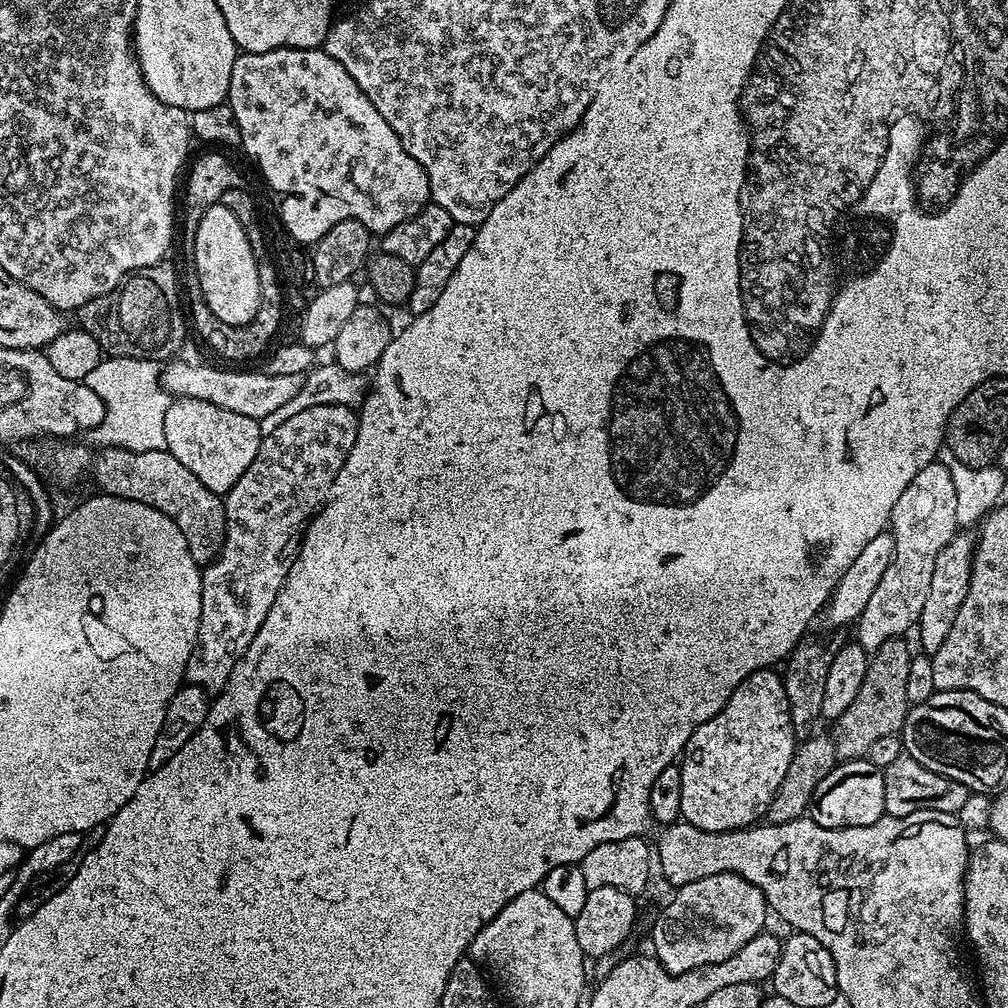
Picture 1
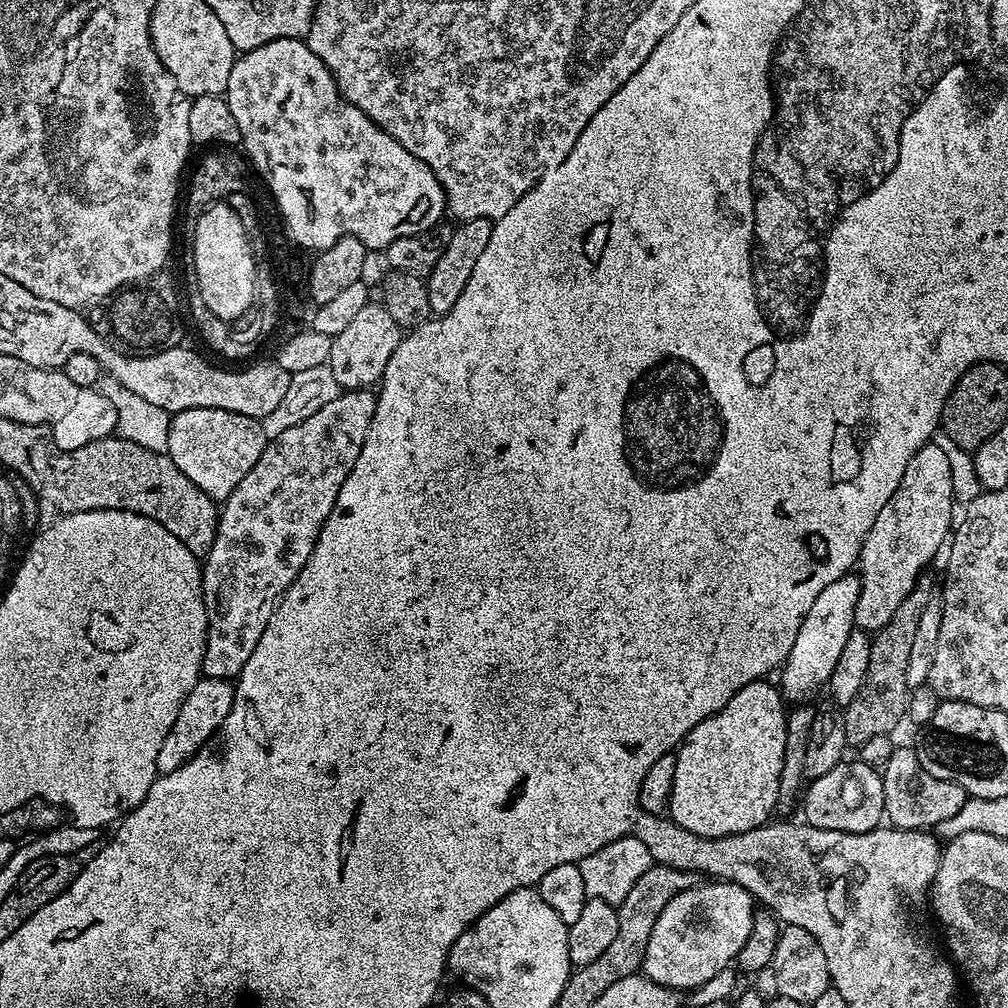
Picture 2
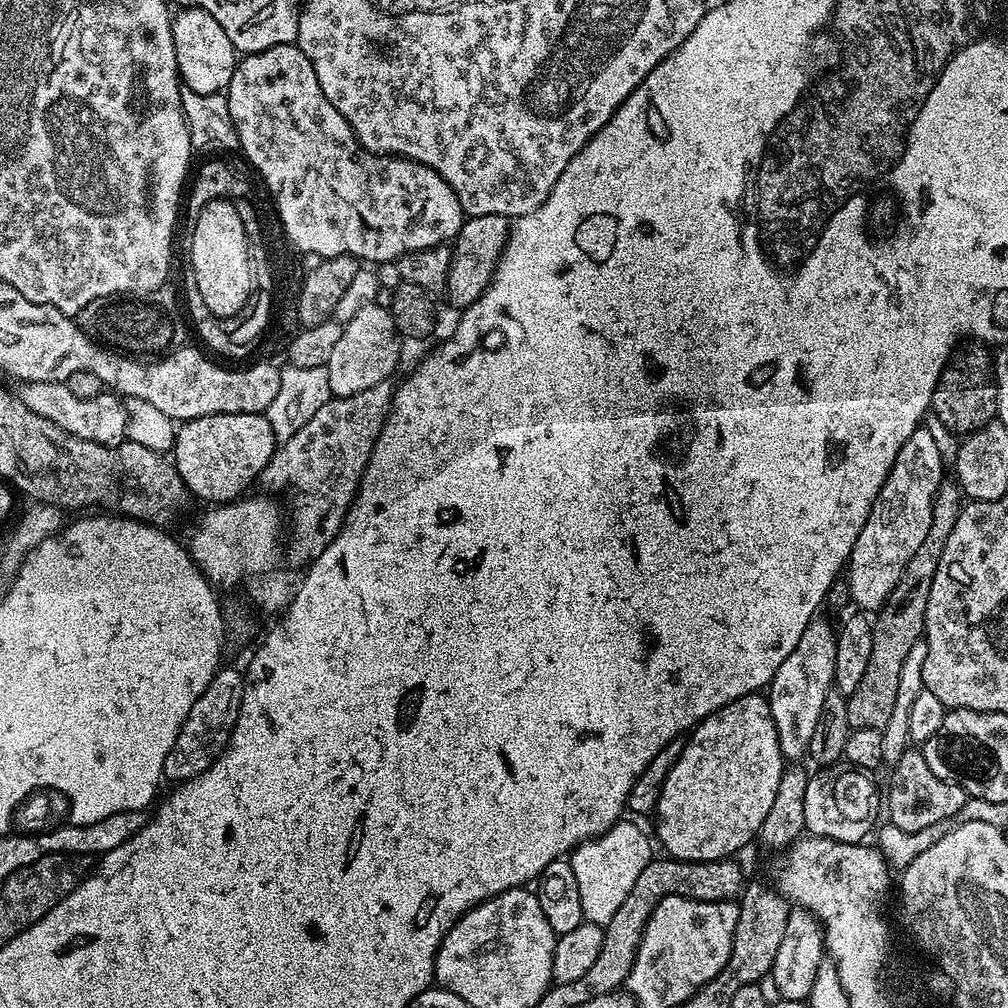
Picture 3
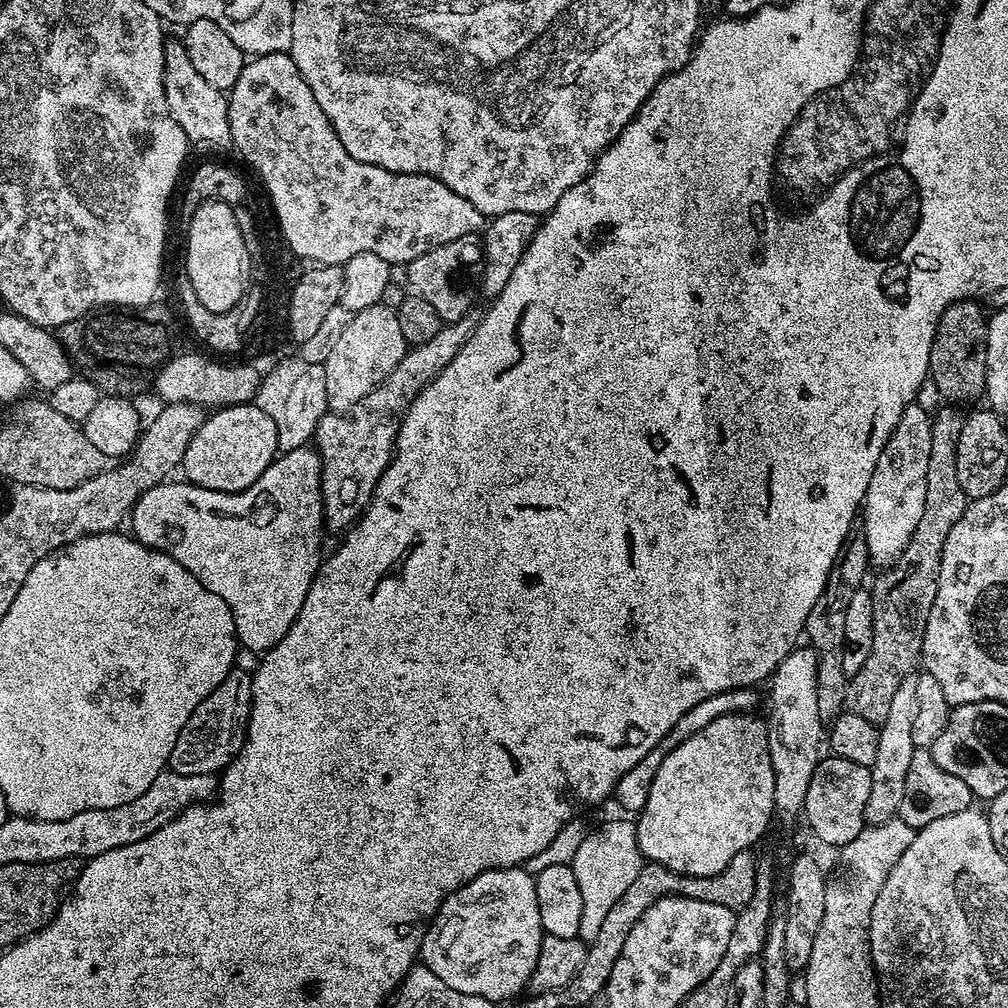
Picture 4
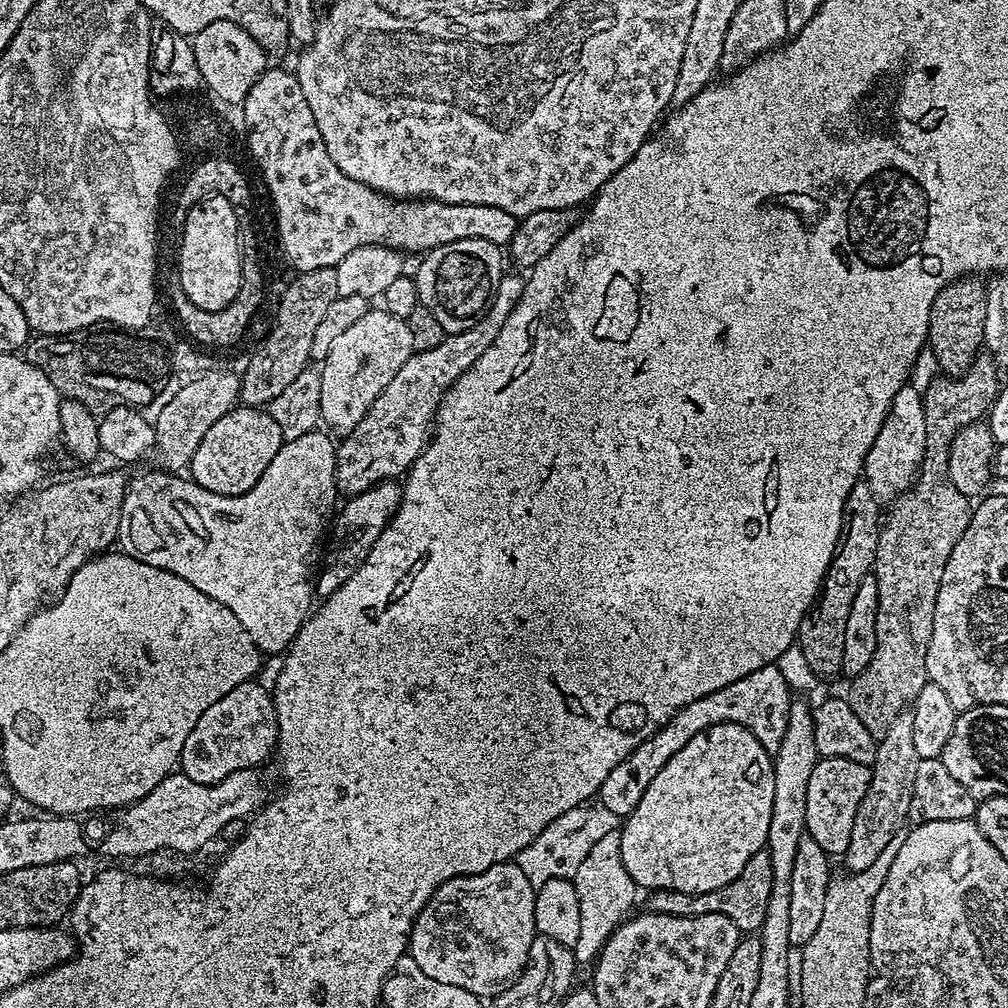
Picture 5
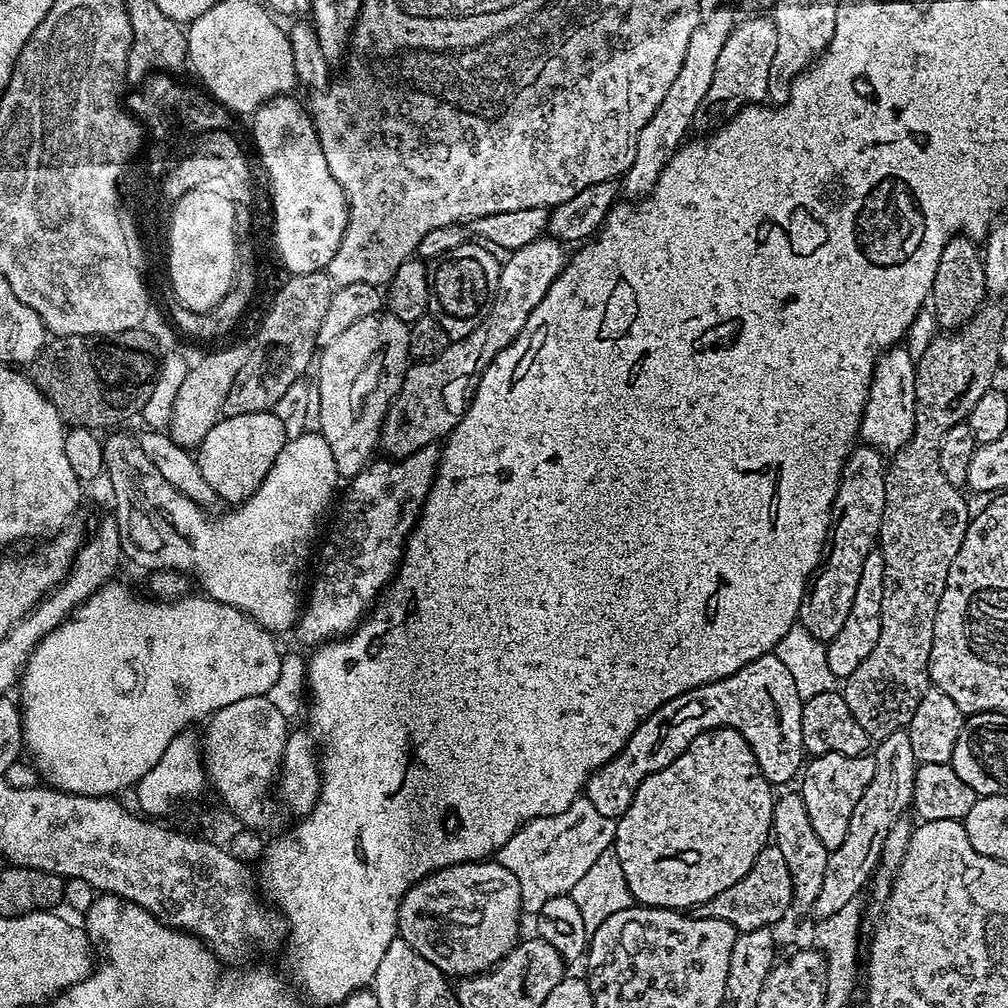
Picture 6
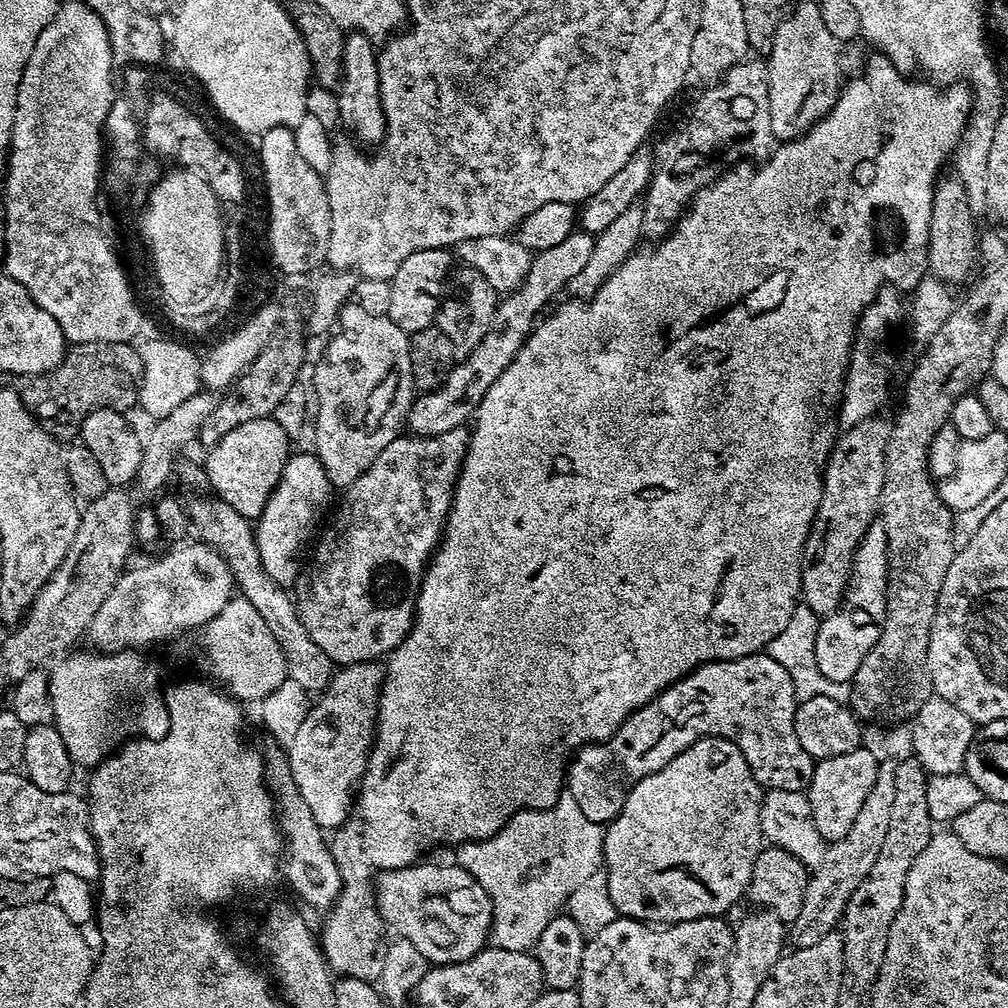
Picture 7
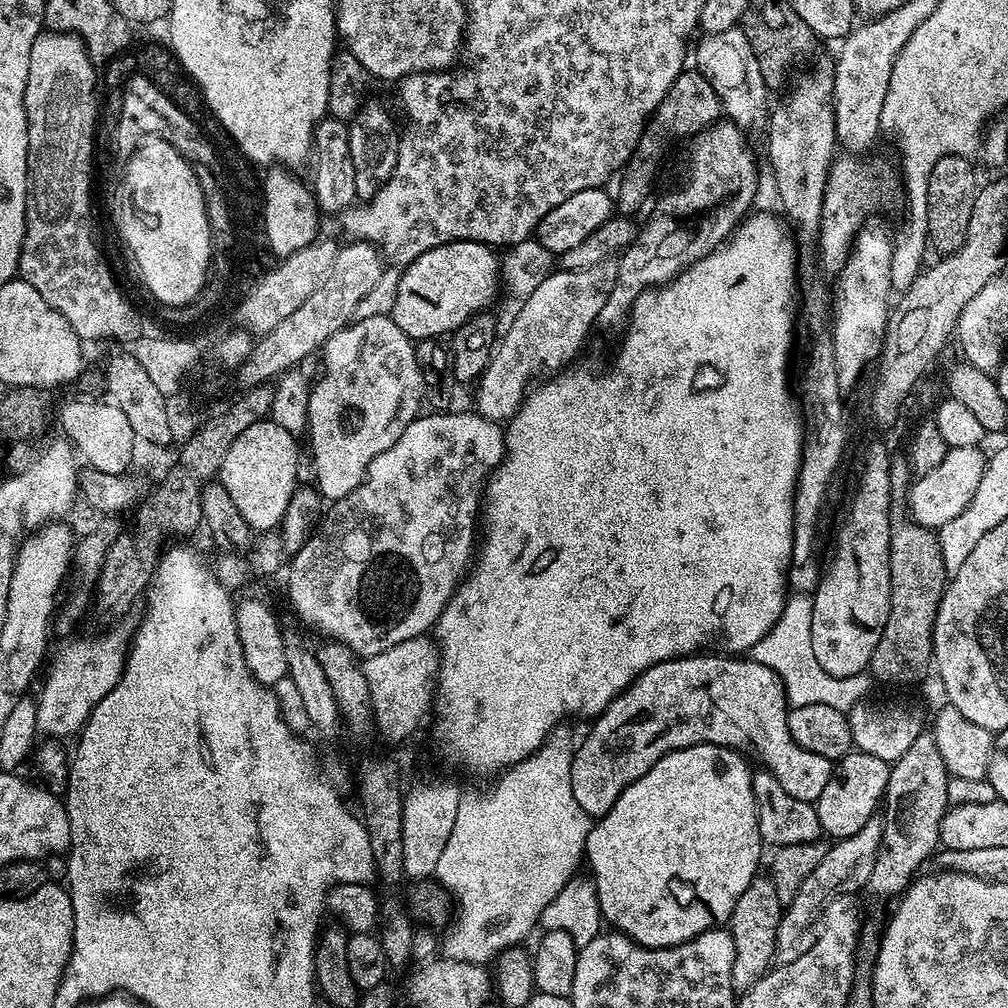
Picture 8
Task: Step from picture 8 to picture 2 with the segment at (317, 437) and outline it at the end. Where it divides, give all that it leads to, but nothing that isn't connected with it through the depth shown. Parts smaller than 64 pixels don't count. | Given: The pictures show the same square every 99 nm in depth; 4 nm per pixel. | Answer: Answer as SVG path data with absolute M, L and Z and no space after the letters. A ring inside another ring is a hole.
M383 303L367 304L358 310L356 317L342 330L342 334L332 337L330 358L326 362L332 368L334 378L344 390L368 390L384 377L386 362L390 354L399 346L402 329L385 310Z

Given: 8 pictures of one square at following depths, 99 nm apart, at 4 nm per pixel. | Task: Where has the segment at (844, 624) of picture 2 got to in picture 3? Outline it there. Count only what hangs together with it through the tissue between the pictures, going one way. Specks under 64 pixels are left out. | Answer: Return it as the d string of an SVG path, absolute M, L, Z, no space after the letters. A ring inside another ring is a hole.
M813 618L806 630L802 630L798 646L794 646L794 650L790 650L790 658L778 666L766 692L770 714L778 730L780 752L792 762L799 761L800 755L803 757L807 753L810 737L814 735L814 726L818 726L818 718L822 714L822 706L834 688L837 629L820 619Z

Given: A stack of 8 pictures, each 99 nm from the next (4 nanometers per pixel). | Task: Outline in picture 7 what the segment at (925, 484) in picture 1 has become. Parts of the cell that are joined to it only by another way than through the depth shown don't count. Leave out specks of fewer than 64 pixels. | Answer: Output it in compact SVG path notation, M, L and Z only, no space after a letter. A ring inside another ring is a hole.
M891 286L881 288L856 324L852 351L848 353L848 374L844 381L842 403L838 408L841 425L851 426L881 415L892 396L892 367L896 364L892 357L892 323L900 316L900 296L901 293Z

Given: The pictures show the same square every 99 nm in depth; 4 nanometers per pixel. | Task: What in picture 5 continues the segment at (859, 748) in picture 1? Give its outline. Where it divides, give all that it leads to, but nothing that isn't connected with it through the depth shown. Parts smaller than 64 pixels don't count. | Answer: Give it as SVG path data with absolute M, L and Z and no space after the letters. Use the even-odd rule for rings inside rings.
M987 354L977 356L961 376L937 375L937 380L932 380L922 392L924 413L926 414L926 454L922 454L920 475L912 483L907 492L901 492L895 500L891 501L886 519L883 521L874 575L878 582L878 622L876 623L876 645L874 658L866 666L866 670L851 677L846 693L850 710L858 714L859 720L864 723L866 730L874 734L878 741L890 730L894 718L904 712L918 698L918 690L930 683L926 670L926 650L930 646L930 634L934 630L934 606L938 598L938 586L942 582L942 570L946 570L946 562L950 558L950 550L962 538L968 525L970 515L970 500L950 482L950 446L954 438L958 438L958 430L977 423L987 413L996 397L998 383L996 384L998 369L991 357Z

